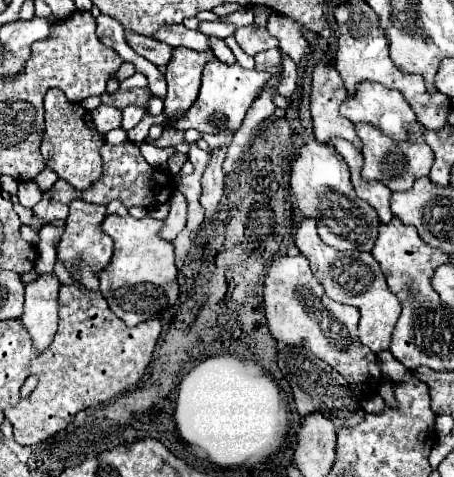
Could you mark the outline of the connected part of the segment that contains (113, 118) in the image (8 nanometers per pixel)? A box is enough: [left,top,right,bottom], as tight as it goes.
[92,103,122,135]

